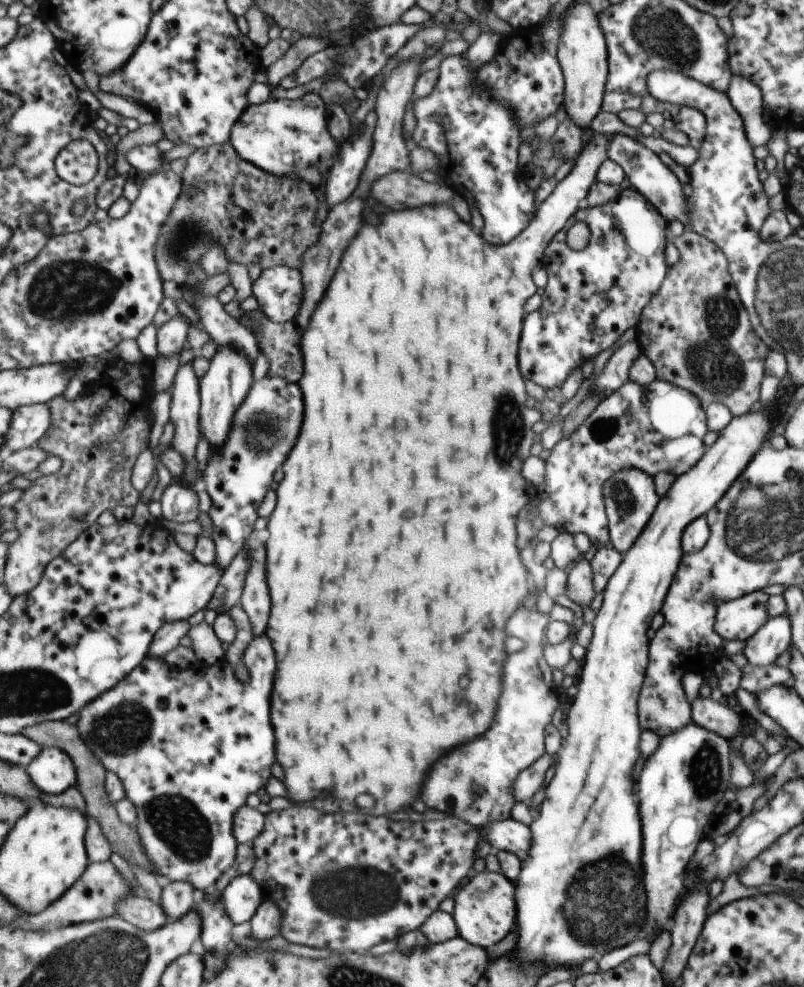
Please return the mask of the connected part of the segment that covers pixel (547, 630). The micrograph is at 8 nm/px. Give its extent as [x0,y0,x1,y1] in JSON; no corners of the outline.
[420,607,570,829]

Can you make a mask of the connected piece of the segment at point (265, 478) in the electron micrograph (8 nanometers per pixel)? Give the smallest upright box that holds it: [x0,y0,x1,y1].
[205,375,306,570]

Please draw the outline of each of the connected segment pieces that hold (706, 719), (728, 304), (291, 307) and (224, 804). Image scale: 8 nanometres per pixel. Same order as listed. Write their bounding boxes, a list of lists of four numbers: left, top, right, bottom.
[[693,695,743,739],[636,231,766,416],[254,266,305,323],[77,634,278,895]]

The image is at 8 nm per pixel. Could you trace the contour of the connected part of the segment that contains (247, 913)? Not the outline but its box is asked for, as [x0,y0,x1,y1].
[223,876,265,924]

